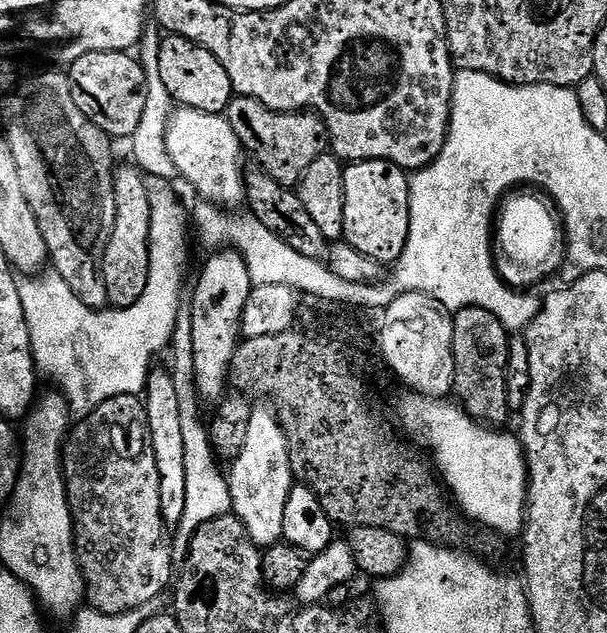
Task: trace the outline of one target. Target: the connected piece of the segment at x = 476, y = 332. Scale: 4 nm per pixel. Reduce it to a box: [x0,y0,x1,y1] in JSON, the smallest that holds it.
[453,308,511,426]

